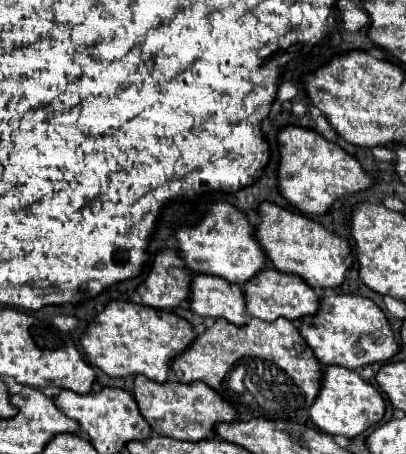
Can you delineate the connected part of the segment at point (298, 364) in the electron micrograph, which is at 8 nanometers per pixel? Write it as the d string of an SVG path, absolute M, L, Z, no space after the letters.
M249 318L247 326L243 326L243 328L239 328L231 322L225 322L225 320L217 320L201 336L197 336L193 346L187 348L171 364L173 374L177 376L179 382L183 382L183 384L205 382L207 386L217 390L231 404L235 404L235 390L231 388L229 380L231 380L231 374L237 366L243 368L243 386L245 386L243 392L237 392L237 406L235 406L241 420L267 418L267 420L289 420L289 422L297 422L297 424L307 424L309 422L309 408L313 406L313 402L319 394L319 386L321 386L321 380L323 380L323 366L315 358L313 350L307 348L303 336L299 334L297 326L291 320L277 318L275 322L267 324L263 320Z

